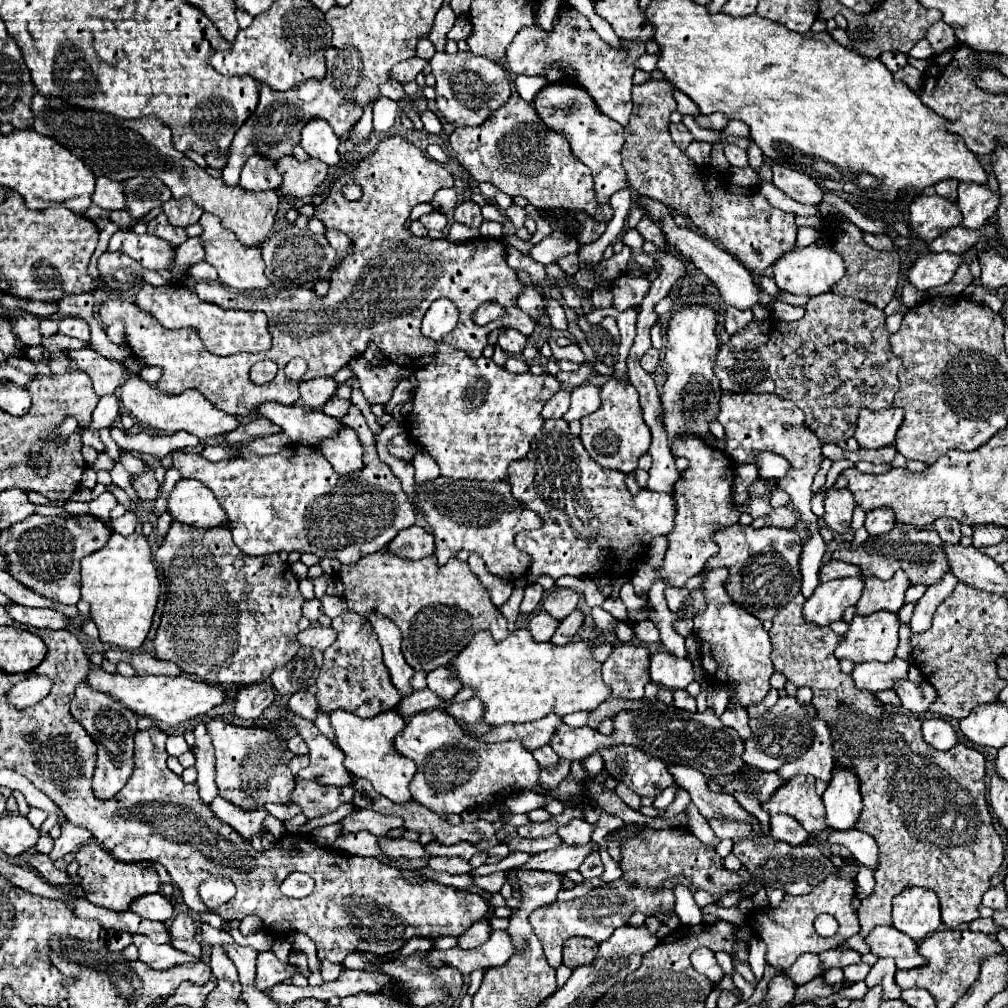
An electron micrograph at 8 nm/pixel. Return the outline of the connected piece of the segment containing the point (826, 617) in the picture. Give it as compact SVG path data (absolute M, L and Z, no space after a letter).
M844 578L820 584L804 604L804 622L816 628L824 628L842 620L844 610L854 604L852 596L856 596L856 600L860 598L862 584L862 578Z

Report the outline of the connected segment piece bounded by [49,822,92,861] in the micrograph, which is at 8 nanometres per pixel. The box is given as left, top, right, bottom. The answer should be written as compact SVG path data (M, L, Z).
M68 822L61 827L61 835L54 840L54 847L49 856L53 861L56 861L66 854L75 853L78 846L90 842L90 838L92 838L92 834L86 828L80 828L80 826L74 826Z

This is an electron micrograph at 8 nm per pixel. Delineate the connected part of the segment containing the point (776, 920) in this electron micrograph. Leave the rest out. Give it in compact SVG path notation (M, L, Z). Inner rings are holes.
M846 864L846 868L840 868L836 876L828 876L828 880L820 882L810 894L806 894L806 896L788 896L786 894L782 904L776 910L762 908L762 910L750 914L750 918L754 920L754 928L756 928L758 936L768 946L766 958L772 966L778 966L780 970L788 970L798 960L798 956L802 956L806 952L820 954L820 952L830 950L836 944L840 944L846 938L860 932L858 916L852 912L852 906L850 906L850 900L854 898L854 884L852 884L854 878L856 878L856 868ZM822 912L832 914L840 924L838 932L832 938L822 938L814 930L814 918Z

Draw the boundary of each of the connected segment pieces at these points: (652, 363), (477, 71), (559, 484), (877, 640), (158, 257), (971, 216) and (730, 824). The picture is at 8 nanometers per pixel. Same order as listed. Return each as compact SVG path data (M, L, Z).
M650 348L642 358L640 358L640 366L646 370L646 372L654 372L656 370L656 364L658 364L658 350L656 348Z
M436 52L430 66L436 78L436 106L440 114L454 126L480 126L512 96L506 70L488 58L474 56L472 52L456 52L452 56L446 52Z
M562 418L546 420L542 430L532 440L532 448L528 456L512 462L508 468L508 482L514 500L542 518L542 526L538 530L520 532L514 540L518 550L526 552L532 558L528 570L530 572L528 582L534 582L542 574L548 574L552 578L560 578L566 574L594 578L594 574L598 572L608 572L608 574L622 572L624 576L634 574L636 564L642 558L646 558L648 544L654 538L672 532L676 504L670 494L652 492L648 488L640 488L640 492L632 496L624 480L626 476L620 470L606 470L600 464L596 464L582 446L580 438L570 434L568 424Z
M874 612L870 616L854 616L844 644L836 648L838 660L890 662L898 648L898 616L894 612Z
M118 230L112 234L108 252L124 252L150 270L166 270L174 258L172 244L152 234L136 234L134 230Z
M960 184L958 186L958 208L962 212L962 228L978 230L984 222L994 216L998 208L998 194L988 186L978 184Z
M710 820L708 824L720 840L724 838L736 840L736 838L746 838L752 834L752 828L748 828L748 824L740 824L734 820Z

